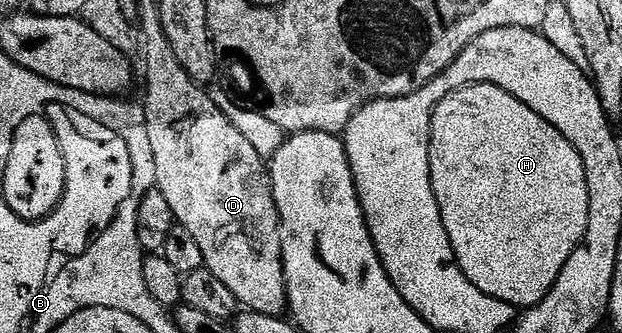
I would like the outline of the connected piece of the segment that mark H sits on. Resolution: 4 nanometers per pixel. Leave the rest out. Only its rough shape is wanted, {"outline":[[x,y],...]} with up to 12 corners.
{"outline":[[481,82],[433,110],[459,268],[538,306],[589,227],[576,148]]}

